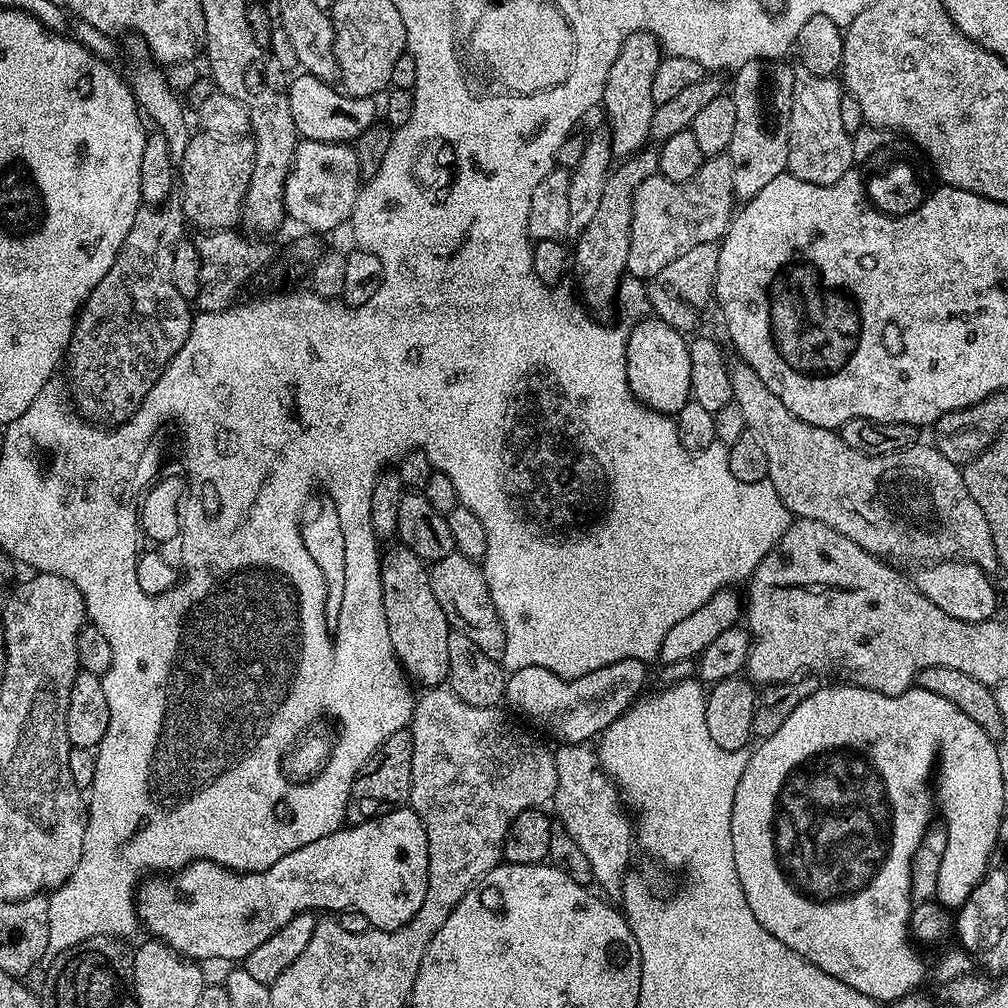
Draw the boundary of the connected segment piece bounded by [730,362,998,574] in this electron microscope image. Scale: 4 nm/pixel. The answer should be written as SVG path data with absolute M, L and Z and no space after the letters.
M736 362L730 368L732 374L732 399L742 410L748 423L748 431L753 432L762 442L768 459L768 479L772 491L782 498L793 517L802 520L822 522L838 534L850 538L862 550L872 556L896 560L920 560L916 562L939 562L942 560L966 560L977 564L982 571L995 573L998 568L996 547L990 530L990 522L986 522L986 514L982 514L982 506L970 498L970 490L966 490L963 471L950 462L935 446L920 448L913 446L903 448L901 452L891 452L881 456L862 454L858 450L846 446L842 442L839 431L822 426L814 426L810 422L802 422L786 406L782 406L778 394L770 394L770 386L754 374L748 364Z

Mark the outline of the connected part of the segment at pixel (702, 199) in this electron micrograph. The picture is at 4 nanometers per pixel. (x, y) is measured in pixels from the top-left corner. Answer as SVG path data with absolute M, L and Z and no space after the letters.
M726 154L707 157L698 174L681 184L670 182L659 174L646 178L646 182L634 190L632 199L627 275L651 281L652 277L666 270L674 258L682 258L686 250L723 240L737 204L734 166Z

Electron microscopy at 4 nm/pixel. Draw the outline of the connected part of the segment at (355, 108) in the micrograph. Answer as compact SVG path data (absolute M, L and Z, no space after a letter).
M305 72L299 75L287 88L286 95L294 117L294 126L303 139L347 144L356 141L377 121L378 104L373 97L352 97L338 88L332 88L333 85L316 76Z

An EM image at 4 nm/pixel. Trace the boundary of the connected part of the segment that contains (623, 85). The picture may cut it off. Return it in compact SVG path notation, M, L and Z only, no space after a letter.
M632 32L626 38L622 50L618 50L618 58L614 58L614 66L610 66L610 74L606 74L606 86L602 109L608 115L612 153L618 158L627 158L642 150L649 141L651 120L656 113L654 102L654 73L658 71L662 59L659 40L651 32Z

